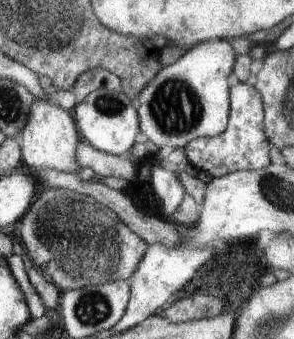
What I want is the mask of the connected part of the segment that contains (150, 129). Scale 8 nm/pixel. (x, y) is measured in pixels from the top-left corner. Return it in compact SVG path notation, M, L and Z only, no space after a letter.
M203 41L193 45L175 63L163 67L135 101L139 131L145 133L157 149L185 149L193 139L221 135L227 129L229 119L227 77L233 73L235 57L231 43Z

